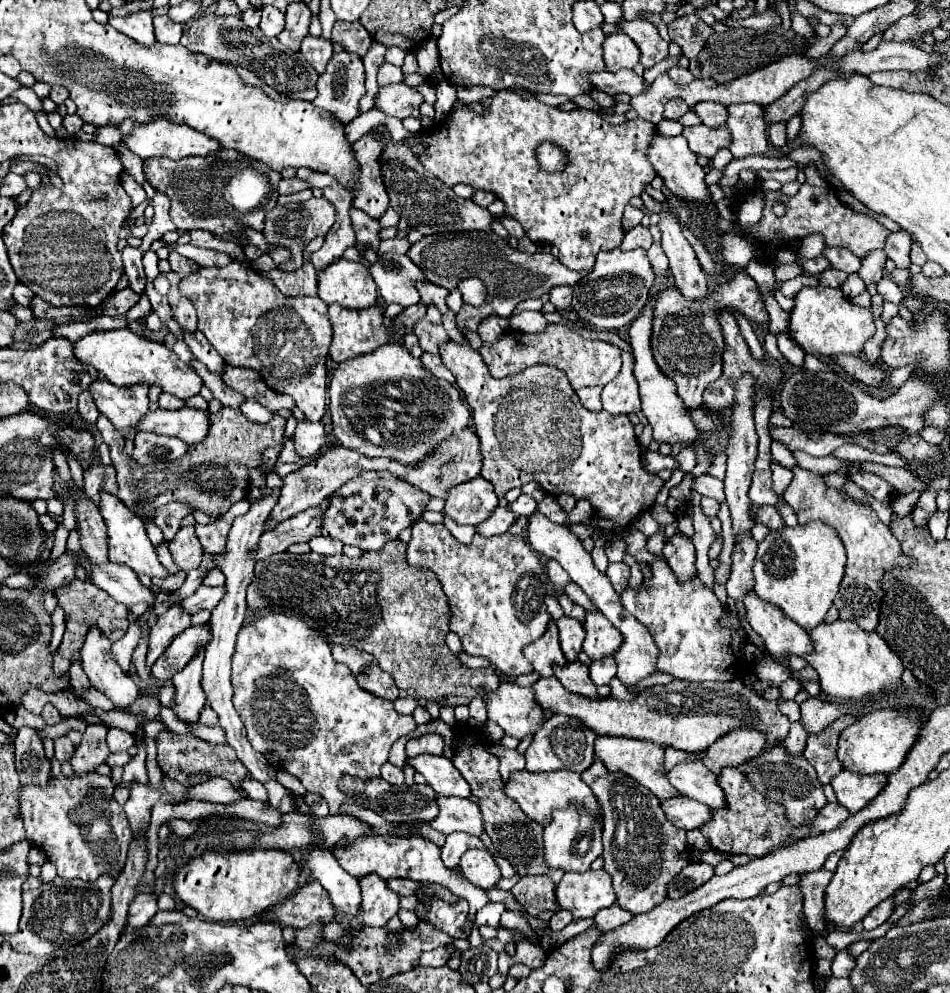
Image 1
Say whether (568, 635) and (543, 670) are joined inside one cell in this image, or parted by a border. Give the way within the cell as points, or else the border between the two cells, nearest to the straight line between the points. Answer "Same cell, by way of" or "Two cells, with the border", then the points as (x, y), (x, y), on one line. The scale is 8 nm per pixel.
Two cells, with the border (556, 621), (560, 647), (568, 663)

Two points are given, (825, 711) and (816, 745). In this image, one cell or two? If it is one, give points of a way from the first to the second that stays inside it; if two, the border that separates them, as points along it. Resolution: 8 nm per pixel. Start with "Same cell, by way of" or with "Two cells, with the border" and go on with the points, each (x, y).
Two cells, with the border (808, 734), (818, 734), (820, 731), (824, 730), (824, 727), (830, 726), (833, 722), (835, 722), (837, 718), (844, 716), (846, 713), (855, 713)

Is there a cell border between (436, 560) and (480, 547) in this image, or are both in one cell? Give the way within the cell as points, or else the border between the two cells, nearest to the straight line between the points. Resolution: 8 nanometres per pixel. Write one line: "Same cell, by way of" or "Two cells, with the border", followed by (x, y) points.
Same cell, by way of (447, 562)

